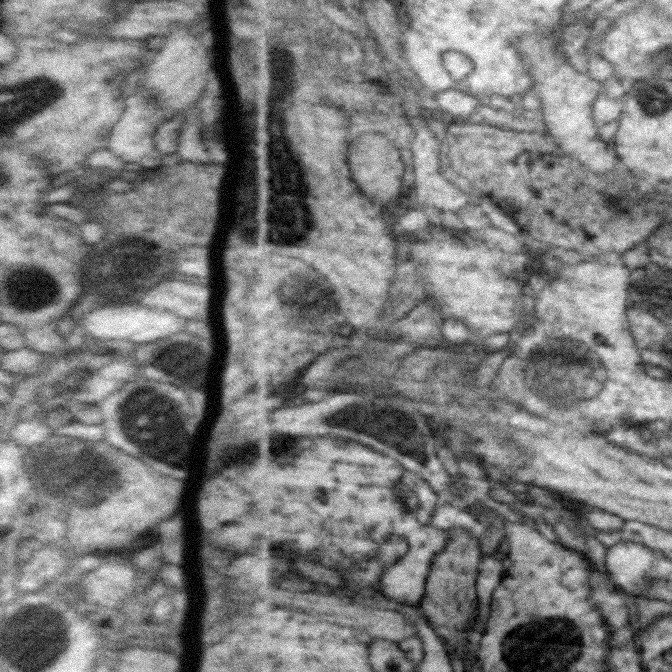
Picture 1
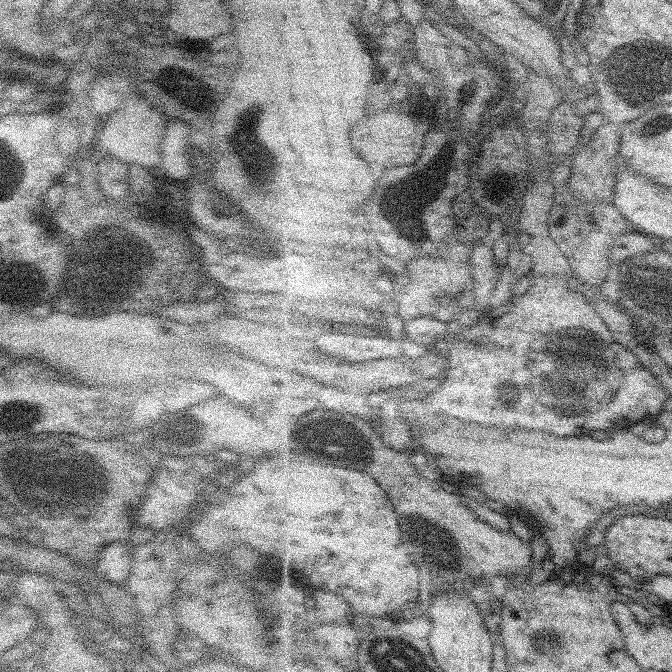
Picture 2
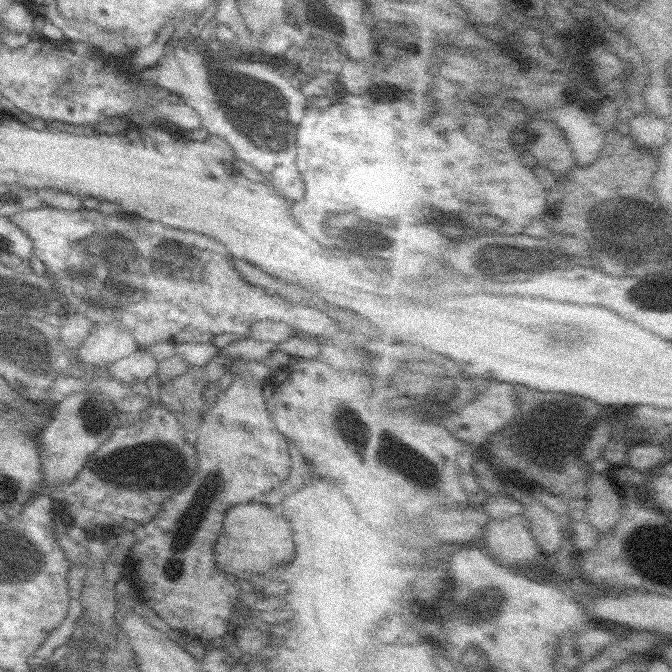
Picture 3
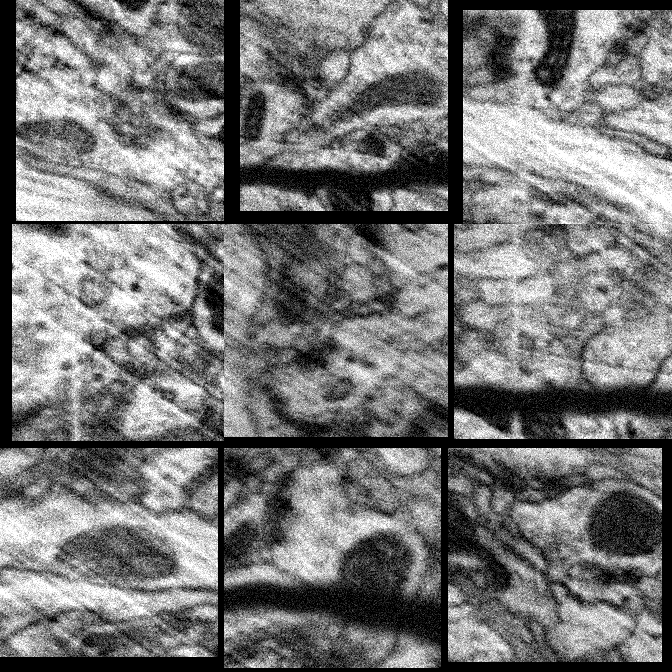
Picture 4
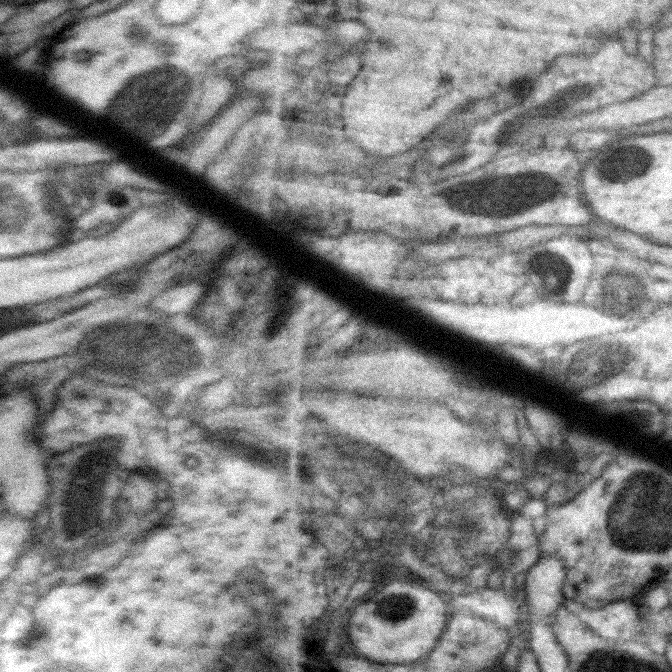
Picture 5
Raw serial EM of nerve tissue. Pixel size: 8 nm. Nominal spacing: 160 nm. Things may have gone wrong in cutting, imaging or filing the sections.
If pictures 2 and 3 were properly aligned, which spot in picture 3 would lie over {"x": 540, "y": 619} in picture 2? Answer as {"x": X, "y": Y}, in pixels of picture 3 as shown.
{"x": 171, "y": 29}

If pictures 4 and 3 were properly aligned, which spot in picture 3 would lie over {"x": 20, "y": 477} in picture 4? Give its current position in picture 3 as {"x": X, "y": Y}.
{"x": 638, "y": 420}

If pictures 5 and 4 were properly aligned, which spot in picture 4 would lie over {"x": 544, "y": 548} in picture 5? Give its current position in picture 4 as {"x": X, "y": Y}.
{"x": 523, "y": 543}

